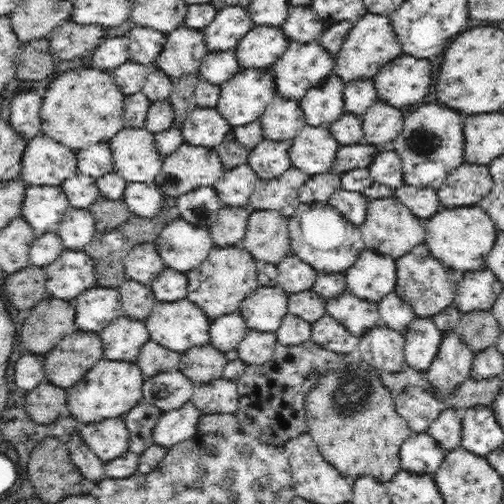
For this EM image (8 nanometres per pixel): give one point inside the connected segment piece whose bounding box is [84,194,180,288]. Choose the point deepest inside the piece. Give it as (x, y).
(108, 249)

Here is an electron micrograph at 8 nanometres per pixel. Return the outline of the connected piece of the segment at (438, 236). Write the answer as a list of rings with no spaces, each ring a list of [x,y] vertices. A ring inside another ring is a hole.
[[[478,206],[441,208],[430,220],[424,222],[424,243],[431,255],[445,268],[457,272],[458,276],[468,271],[486,268],[485,262],[496,240],[496,228],[488,214]]]

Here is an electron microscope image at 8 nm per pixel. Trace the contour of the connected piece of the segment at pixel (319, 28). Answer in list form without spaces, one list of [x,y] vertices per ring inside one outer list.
[[[290,6],[289,15],[281,27],[288,40],[307,43],[317,40],[327,26],[311,6]]]

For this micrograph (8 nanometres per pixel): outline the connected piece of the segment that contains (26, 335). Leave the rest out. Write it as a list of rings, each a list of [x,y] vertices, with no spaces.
[[[49,296],[32,307],[28,320],[22,328],[22,344],[44,355],[57,345],[68,333],[76,330],[75,299],[62,300]]]

